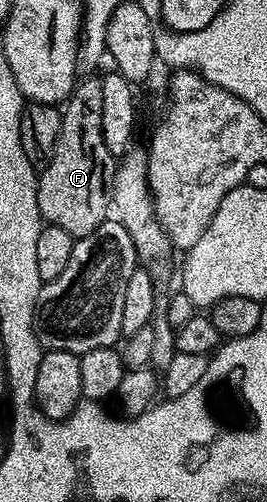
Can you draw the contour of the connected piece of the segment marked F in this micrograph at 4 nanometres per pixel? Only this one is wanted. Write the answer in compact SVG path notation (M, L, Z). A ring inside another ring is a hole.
M85 77L74 86L61 111L61 132L55 145L55 153L49 164L40 168L37 177L37 200L42 220L50 227L67 229L75 237L89 235L97 226L105 222L111 211L111 192L115 157L103 141L103 89L100 78Z

